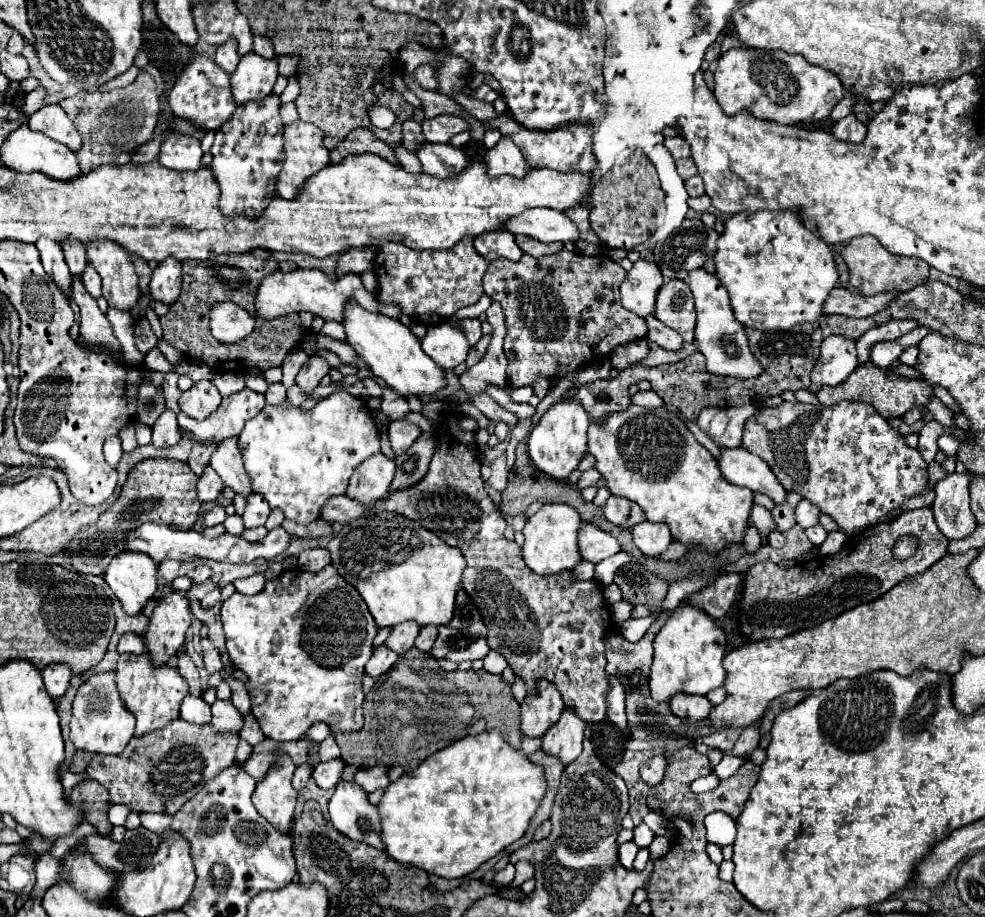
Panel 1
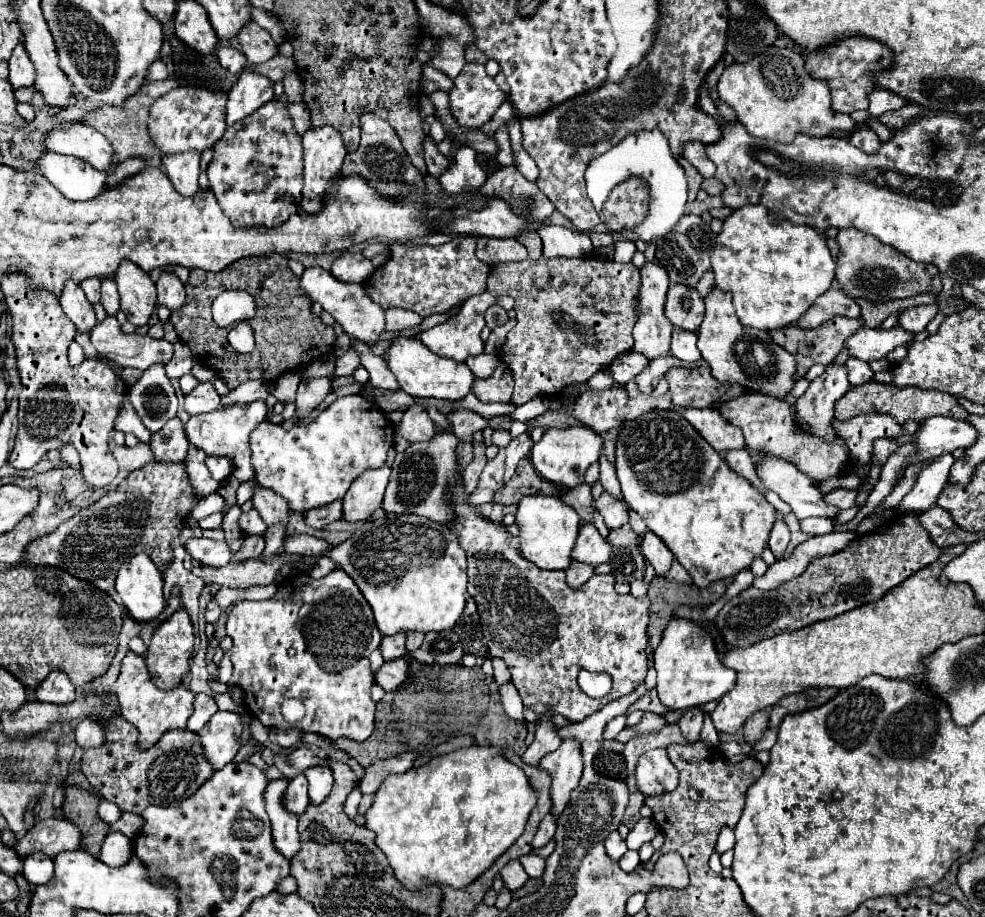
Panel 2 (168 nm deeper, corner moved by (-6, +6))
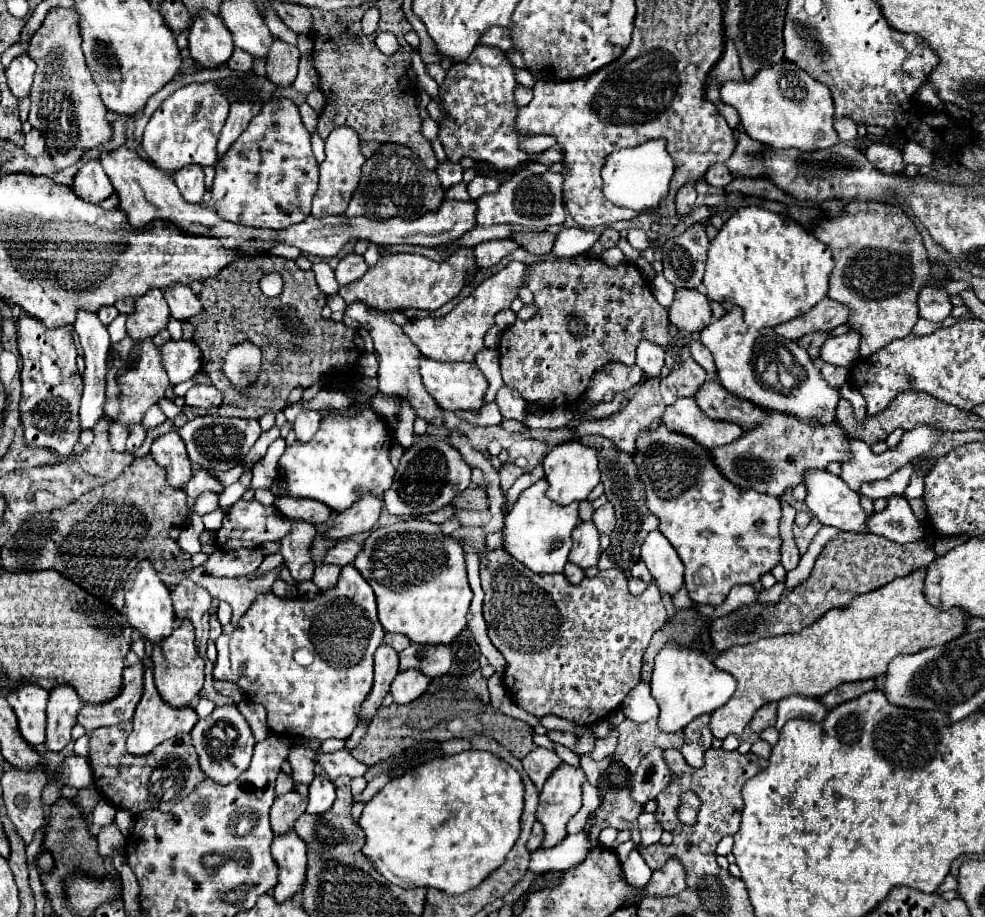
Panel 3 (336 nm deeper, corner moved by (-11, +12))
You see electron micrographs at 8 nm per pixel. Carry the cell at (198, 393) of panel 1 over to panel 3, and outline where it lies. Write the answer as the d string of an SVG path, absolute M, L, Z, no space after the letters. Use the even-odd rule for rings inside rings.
M195 385L185 395L185 403L187 405L203 409L203 411L221 405L221 399L223 399L221 393L213 385Z

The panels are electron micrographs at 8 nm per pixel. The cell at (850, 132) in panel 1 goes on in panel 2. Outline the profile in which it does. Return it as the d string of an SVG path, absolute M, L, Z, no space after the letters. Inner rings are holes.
M860 127L860 129L856 129L856 131L852 133L852 137L850 137L850 143L856 145L858 149L862 149L862 151L868 153L868 155L878 153L878 149L880 149L880 139L878 139L878 135L876 135L870 127Z

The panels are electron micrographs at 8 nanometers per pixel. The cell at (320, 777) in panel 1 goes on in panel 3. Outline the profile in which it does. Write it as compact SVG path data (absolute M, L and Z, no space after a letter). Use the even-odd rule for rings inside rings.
M315 775L313 781L309 783L309 805L307 805L307 813L323 813L331 807L331 803L335 801L335 787L327 777Z

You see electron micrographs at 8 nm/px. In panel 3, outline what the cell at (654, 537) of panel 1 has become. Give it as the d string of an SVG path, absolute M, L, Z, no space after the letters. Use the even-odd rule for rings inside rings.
M651 531L641 547L641 559L651 571L661 593L675 595L683 585L683 563L671 543L659 533Z

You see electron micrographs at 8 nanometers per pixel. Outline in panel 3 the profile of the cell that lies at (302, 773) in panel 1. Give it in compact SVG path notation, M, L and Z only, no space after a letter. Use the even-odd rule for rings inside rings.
M289 791L285 795L275 797L275 803L271 807L271 827L275 833L285 833L293 829L299 815L303 815L307 809L307 797L303 797L297 791Z

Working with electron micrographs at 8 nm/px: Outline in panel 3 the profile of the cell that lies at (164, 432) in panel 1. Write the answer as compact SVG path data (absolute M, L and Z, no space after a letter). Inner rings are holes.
M177 427L153 441L151 455L157 465L167 469L171 487L183 487L191 479L191 459Z

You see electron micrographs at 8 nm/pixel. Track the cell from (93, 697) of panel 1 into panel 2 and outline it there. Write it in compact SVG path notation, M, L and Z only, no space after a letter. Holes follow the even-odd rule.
M86 717L76 725L74 735L76 735L76 745L78 747L82 747L82 749L98 747L98 745L104 743L104 725Z

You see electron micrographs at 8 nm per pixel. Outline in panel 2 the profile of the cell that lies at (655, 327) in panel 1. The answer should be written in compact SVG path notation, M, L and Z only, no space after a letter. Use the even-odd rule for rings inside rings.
M676 329L672 333L672 355L688 363L698 363L702 357L696 347L696 333Z

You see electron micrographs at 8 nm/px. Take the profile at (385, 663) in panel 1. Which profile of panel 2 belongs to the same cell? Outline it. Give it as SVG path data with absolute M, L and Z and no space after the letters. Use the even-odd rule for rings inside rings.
M402 657L402 659L396 659L396 661L388 661L384 663L378 673L376 673L376 683L384 689L384 691L396 691L398 687L404 685L404 681L408 679L410 675L410 665L408 661Z

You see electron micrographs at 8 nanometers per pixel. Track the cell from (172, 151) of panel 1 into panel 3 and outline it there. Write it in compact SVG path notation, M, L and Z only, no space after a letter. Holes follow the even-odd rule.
M187 165L175 171L173 175L175 185L179 187L183 199L189 203L201 203L205 193L205 181L203 181L203 167L199 165Z

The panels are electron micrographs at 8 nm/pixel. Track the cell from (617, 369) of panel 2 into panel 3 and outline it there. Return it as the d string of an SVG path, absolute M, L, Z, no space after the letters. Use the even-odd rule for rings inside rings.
M607 363L591 379L587 397L593 403L601 403L607 391L629 391L633 385L641 381L641 377L643 377L643 371L639 371L637 365L627 367L623 363Z

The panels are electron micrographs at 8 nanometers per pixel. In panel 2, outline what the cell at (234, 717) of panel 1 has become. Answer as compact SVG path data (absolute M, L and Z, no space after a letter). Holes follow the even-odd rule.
M230 711L214 713L206 727L198 731L202 753L206 753L206 761L210 761L214 771L224 769L230 761L234 761L240 751L240 733L240 715Z

